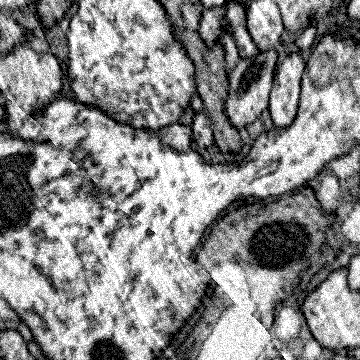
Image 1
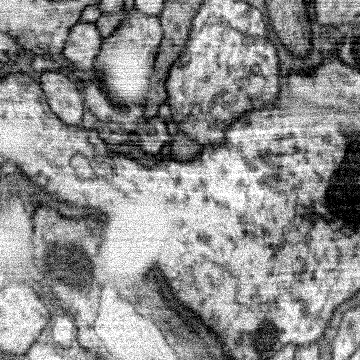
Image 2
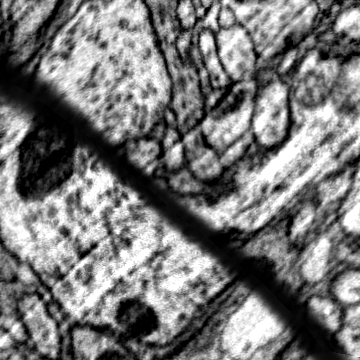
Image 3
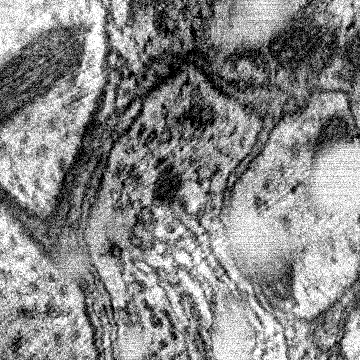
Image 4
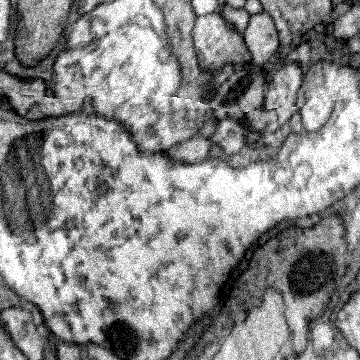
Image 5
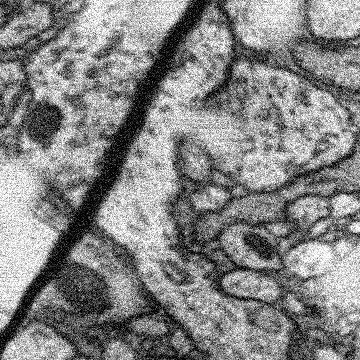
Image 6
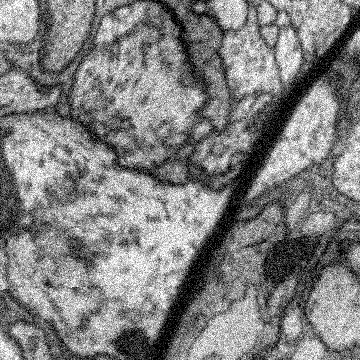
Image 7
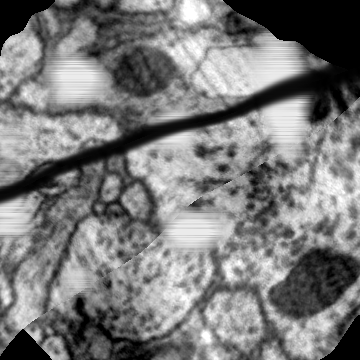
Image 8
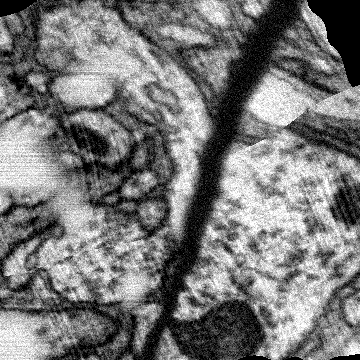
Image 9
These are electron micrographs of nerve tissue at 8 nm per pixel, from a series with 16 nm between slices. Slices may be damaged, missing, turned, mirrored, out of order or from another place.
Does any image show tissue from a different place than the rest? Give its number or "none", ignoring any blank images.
4

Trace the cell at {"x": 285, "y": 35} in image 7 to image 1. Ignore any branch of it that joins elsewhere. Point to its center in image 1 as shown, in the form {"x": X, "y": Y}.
{"x": 265, "y": 21}

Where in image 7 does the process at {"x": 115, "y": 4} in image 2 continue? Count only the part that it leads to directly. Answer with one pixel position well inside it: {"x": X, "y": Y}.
{"x": 265, "y": 13}

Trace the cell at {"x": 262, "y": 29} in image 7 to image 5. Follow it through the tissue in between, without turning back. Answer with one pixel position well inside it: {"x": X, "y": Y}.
{"x": 240, "y": 17}

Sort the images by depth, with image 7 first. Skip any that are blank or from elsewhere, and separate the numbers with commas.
7, 2, 5, 9, 6, 1, 3, 8

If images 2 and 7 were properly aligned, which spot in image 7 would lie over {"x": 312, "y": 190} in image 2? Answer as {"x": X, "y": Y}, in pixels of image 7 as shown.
{"x": 34, "y": 196}

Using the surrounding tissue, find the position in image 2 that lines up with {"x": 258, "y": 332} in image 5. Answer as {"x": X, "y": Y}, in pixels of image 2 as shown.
{"x": 124, "y": 323}

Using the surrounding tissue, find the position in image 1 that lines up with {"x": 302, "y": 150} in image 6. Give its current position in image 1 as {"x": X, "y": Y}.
{"x": 145, "y": 38}

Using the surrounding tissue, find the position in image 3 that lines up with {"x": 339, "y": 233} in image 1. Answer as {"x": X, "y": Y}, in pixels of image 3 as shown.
{"x": 297, "y": 272}

